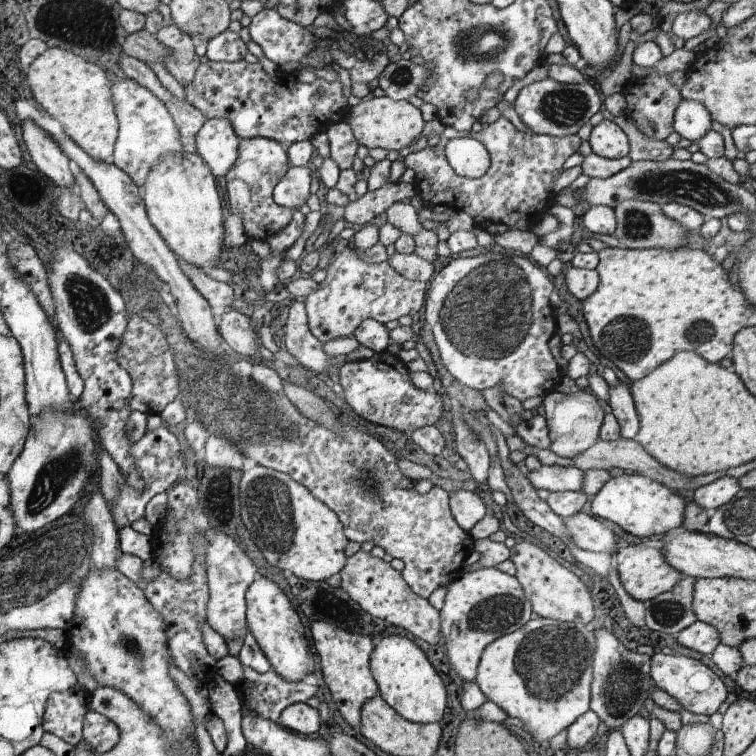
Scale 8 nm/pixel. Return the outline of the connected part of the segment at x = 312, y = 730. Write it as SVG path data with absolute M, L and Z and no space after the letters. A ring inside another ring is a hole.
M294 703L282 711L277 723L301 736L316 736L316 732L320 730L320 714L318 709L307 703Z

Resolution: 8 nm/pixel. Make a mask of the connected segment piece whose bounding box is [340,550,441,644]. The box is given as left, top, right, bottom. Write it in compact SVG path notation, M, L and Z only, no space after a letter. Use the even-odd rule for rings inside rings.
M358 551L349 558L344 569L340 572L341 588L346 591L353 602L357 602L362 610L370 616L377 616L380 620L387 620L391 624L402 626L406 634L422 638L430 644L437 644L441 631L441 615L428 599L416 596L410 586L394 569L388 560L380 560L370 552Z

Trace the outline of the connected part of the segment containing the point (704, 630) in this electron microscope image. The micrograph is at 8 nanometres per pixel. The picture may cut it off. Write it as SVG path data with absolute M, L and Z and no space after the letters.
M694 621L675 636L682 646L700 654L712 654L721 643L718 629L707 622Z

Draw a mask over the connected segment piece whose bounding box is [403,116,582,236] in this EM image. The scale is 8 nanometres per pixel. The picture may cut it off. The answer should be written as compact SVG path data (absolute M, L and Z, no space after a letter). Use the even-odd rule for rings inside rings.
M501 116L496 122L489 124L487 129L481 129L479 132L459 131L446 127L436 147L426 147L418 153L405 153L403 162L406 168L411 168L415 172L416 194L423 200L424 205L431 208L444 205L458 213L466 212L472 217L475 226L496 236L516 229L519 221L526 222L529 229L534 227L534 230L538 230L538 226L542 226L542 222L550 218L550 210L558 206L558 178L566 174L566 162L570 162L570 155L578 154L579 150L582 150L582 138L578 137L578 133L565 137L552 137L551 134L536 134L534 130L517 130L512 122ZM461 137L474 138L488 149L491 165L484 176L463 177L457 173L457 170L454 170L453 166L450 166L449 159L446 158L447 142Z

